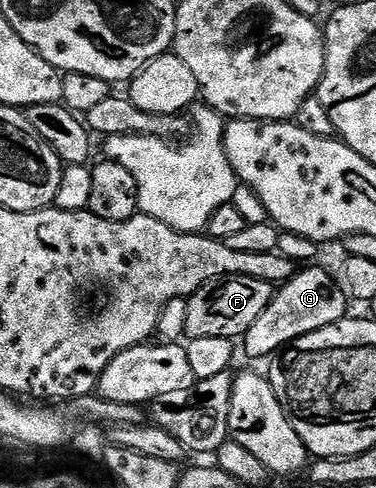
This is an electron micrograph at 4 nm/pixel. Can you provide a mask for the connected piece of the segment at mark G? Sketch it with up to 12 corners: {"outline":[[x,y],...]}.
{"outline":[[301,269],[244,334],[252,358],[340,322],[331,273]]}

